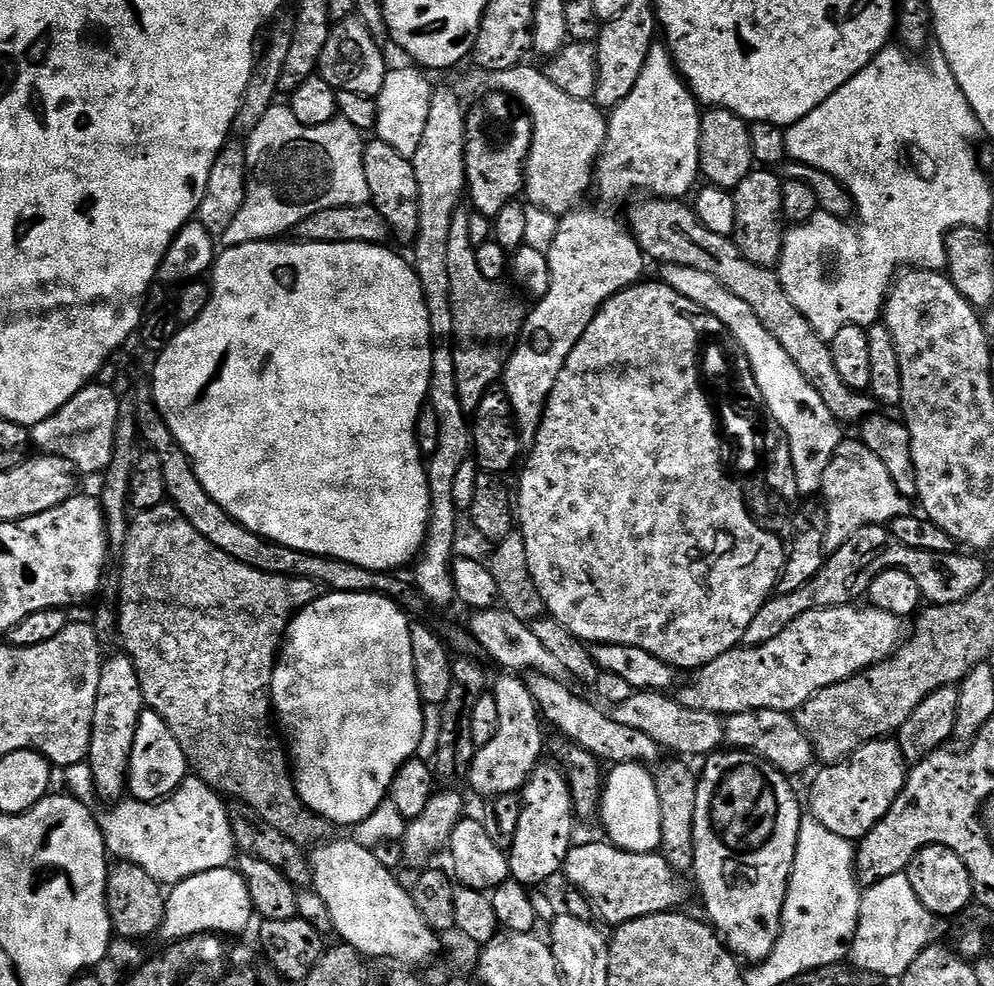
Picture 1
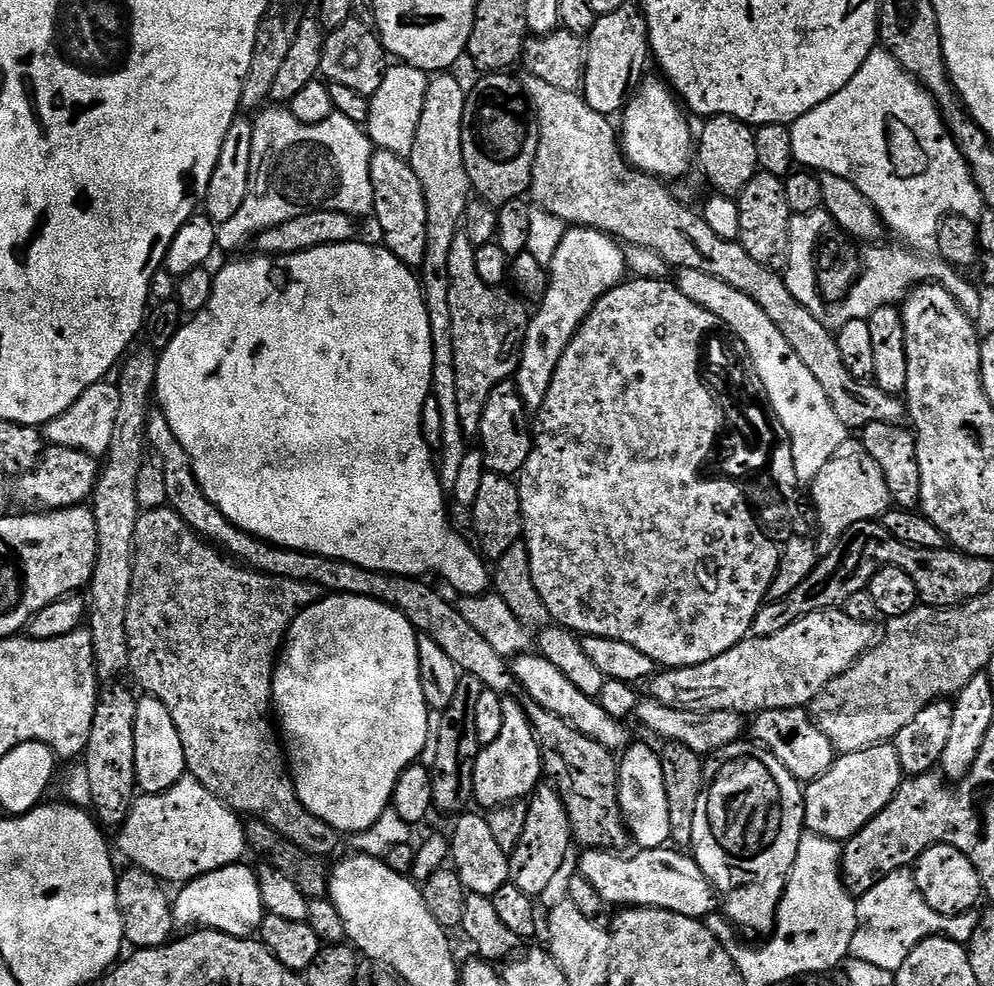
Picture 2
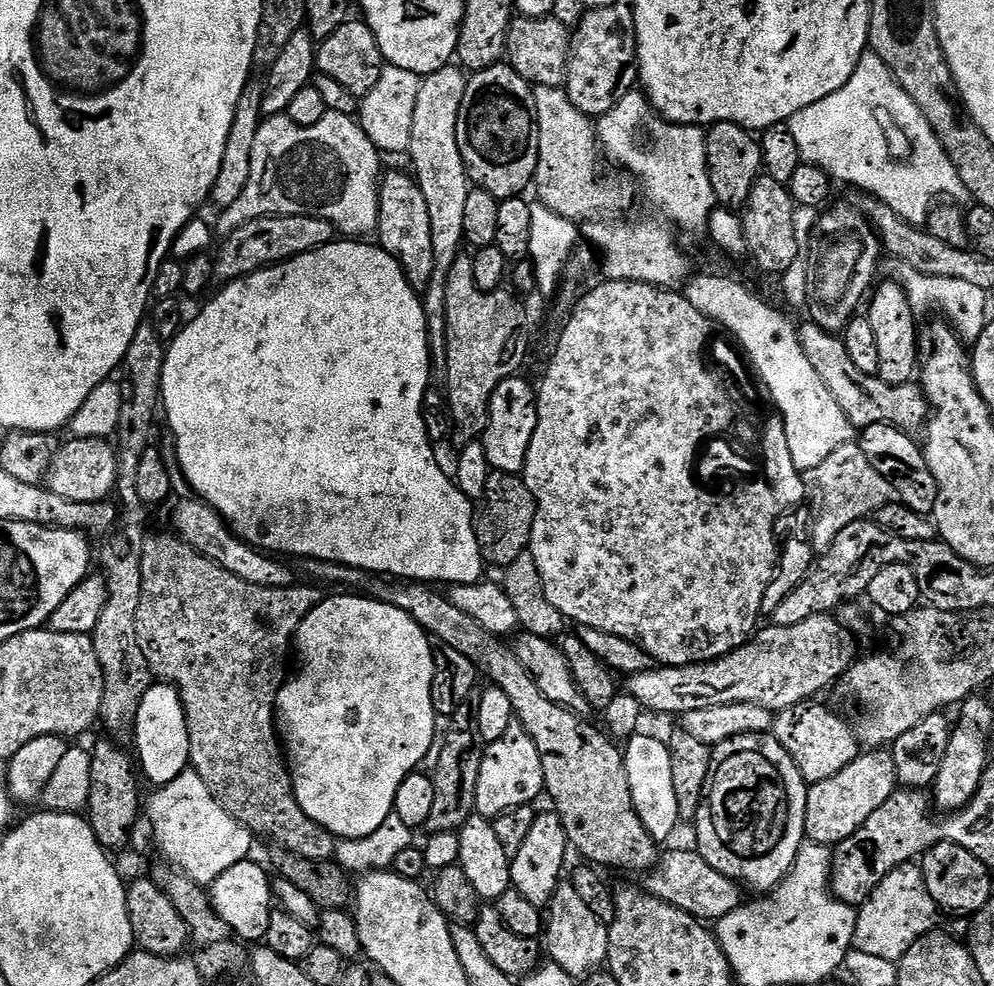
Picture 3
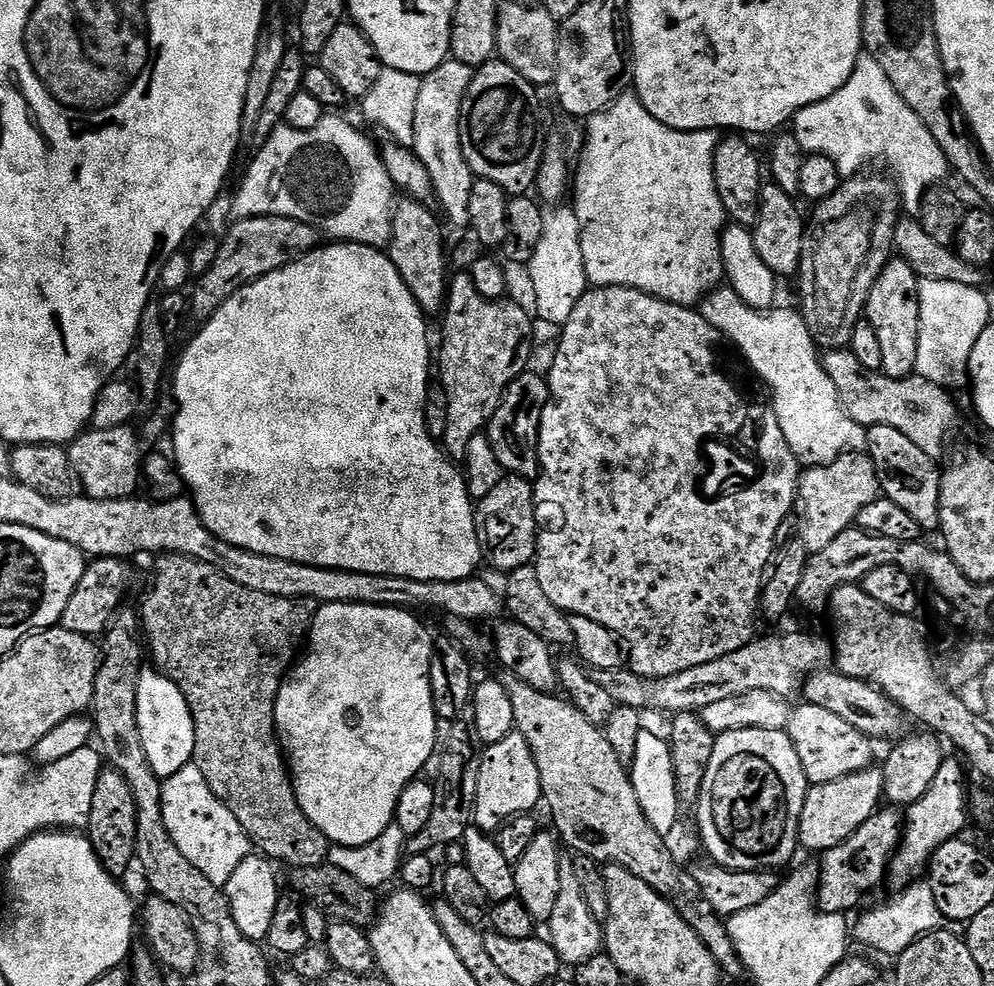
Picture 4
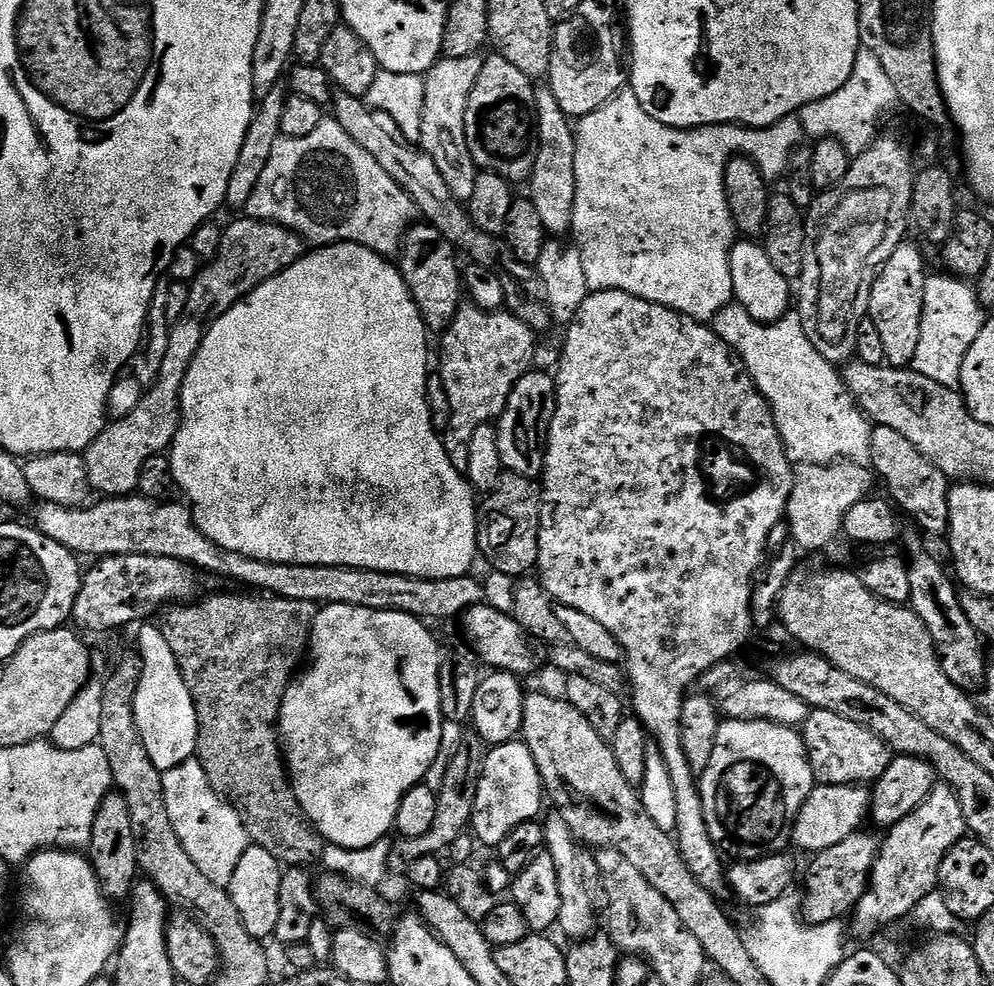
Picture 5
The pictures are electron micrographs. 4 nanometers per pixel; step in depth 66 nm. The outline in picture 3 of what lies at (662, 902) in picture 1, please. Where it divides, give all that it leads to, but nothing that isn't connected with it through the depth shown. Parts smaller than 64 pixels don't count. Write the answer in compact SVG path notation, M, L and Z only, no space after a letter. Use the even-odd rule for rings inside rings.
M665 851L661 855L656 861L655 868L646 876L648 895L657 896L662 902L690 914L701 922L715 922L726 918L730 910L739 908L742 903L741 885L737 881L726 878L724 874L718 874L718 870L714 870L710 862L706 862L706 858L700 856L699 851L691 851Z

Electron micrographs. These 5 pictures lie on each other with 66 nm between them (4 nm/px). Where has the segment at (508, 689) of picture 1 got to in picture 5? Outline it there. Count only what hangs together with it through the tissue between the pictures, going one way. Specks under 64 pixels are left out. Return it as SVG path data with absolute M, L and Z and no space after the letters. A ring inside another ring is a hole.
M519 739L510 741L509 744L498 744L487 749L480 769L478 794L474 802L474 814L470 825L475 839L485 844L492 850L499 849L500 843L507 838L518 826L533 823L540 812L540 807L546 804L546 789L544 781L540 778L540 771L534 762L534 754Z

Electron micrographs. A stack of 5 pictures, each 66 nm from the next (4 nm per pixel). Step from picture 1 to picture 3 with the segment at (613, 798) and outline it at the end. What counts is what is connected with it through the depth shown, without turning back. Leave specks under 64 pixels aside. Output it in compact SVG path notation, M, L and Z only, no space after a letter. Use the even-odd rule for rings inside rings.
M642 735L632 736L623 749L626 778L630 782L630 798L634 802L634 810L638 814L642 826L646 826L646 830L656 841L664 842L675 834L676 824L681 823L678 814L678 797L674 794L674 770L670 767L670 750L663 739L660 741L656 736Z

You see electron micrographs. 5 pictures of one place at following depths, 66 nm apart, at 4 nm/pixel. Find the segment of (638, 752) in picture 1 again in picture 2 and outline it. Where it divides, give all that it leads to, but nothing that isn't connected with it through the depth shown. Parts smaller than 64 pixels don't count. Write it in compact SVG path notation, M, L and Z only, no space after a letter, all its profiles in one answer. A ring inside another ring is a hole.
M541 654L532 655L517 656L510 664L510 671L515 683L519 687L521 684L528 691L527 699L531 703L542 706L542 710L567 720L586 738L592 738L594 742L598 742L598 746L602 746L608 752L623 753L630 743L627 728L629 725L606 714L606 710L602 710L599 699L592 699L586 694L582 694L581 690L578 690L578 687L566 678L566 674L562 674L562 670L558 670L558 666L554 666L554 662L548 661Z

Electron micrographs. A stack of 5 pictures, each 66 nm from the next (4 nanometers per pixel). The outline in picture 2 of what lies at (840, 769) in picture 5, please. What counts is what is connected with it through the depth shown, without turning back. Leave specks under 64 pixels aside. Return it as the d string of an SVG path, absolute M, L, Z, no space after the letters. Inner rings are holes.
M807 707L775 708L759 713L751 721L750 736L760 747L774 754L774 758L778 758L778 762L782 762L782 766L786 766L786 770L790 770L790 774L801 782L821 779L838 759L836 747L814 723Z

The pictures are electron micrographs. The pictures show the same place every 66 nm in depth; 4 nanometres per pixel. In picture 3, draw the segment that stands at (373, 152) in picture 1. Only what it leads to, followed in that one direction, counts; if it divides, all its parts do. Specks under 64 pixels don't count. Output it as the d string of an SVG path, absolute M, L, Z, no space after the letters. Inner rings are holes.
M385 171L380 178L380 193L378 194L380 203L380 213L376 223L375 235L380 236L378 239L379 247L390 254L399 262L401 270L406 274L410 286L417 290L427 289L432 283L432 275L436 267L434 266L434 238L430 234L430 206L426 206L426 198L420 189L420 183L416 181L415 175L404 172Z

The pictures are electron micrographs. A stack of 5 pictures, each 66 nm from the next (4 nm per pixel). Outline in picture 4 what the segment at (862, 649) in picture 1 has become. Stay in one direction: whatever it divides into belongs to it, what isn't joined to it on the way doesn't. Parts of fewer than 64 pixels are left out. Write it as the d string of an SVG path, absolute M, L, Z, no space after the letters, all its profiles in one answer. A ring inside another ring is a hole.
M788 632L784 637L764 636L754 638L746 647L723 655L714 662L691 667L681 674L660 677L659 680L642 677L629 667L614 670L589 671L594 682L598 683L617 704L617 707L635 708L639 711L650 708L675 714L677 712L699 712L711 703L751 690L766 690L774 697L791 698L803 689L804 681L815 672L827 669L834 660L834 648L820 636L808 632Z

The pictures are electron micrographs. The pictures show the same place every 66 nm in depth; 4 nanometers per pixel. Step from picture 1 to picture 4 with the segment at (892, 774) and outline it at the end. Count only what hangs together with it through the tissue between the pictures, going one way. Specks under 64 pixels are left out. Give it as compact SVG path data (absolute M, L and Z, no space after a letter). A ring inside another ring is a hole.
M880 770L860 772L855 778L835 780L830 785L809 787L808 803L804 805L803 831L816 832L817 838L825 840L823 843L828 846L850 838L850 834L868 821L869 813L881 803L883 791L884 774Z

